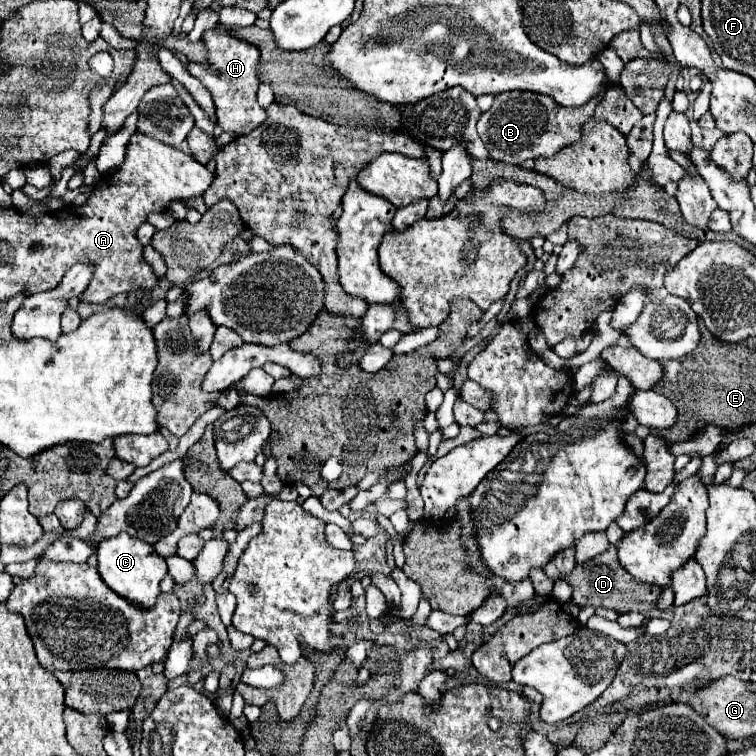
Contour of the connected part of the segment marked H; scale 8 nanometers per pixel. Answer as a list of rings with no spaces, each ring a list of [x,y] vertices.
[[[208,29],[202,39],[206,41],[208,47],[208,67],[202,67],[198,63],[190,63],[188,71],[202,81],[202,85],[210,91],[214,105],[216,105],[216,125],[226,131],[238,135],[246,135],[252,129],[256,129],[264,117],[266,111],[258,105],[256,101],[256,91],[258,91],[258,77],[256,77],[256,67],[260,53],[256,51],[254,45],[248,45],[246,41],[230,37],[222,29]]]

